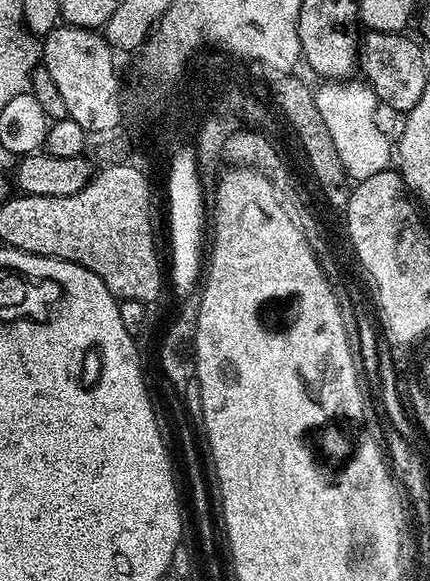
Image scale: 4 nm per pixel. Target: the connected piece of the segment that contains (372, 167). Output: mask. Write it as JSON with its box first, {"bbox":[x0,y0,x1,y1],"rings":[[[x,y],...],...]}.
{"bbox":[315,79,392,182],"rings":[[[355,79],[329,80],[320,88],[315,88],[315,108],[321,114],[322,123],[330,132],[338,157],[342,160],[349,180],[360,182],[375,173],[387,170],[392,163],[392,141],[390,141],[376,121],[376,94],[367,83]]]}

